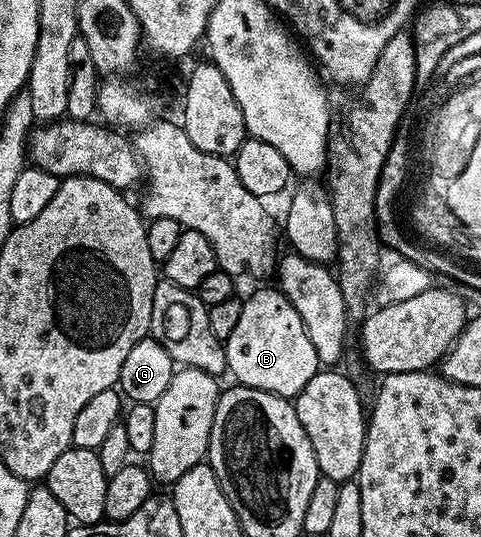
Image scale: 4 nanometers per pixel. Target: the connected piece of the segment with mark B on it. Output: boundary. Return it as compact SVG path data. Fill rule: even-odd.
M271 288L260 289L243 298L242 316L224 345L224 354L228 356L227 372L233 373L239 384L251 389L295 399L302 387L314 379L321 364L318 355L314 355L306 327L302 327L302 319L298 319L298 311L294 311L290 299L286 299L279 288Z

